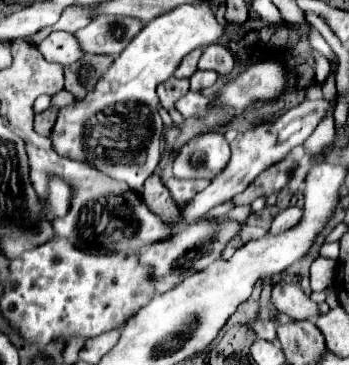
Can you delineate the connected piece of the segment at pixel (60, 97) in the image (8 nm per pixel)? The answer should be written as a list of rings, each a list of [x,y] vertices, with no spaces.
[[[61,90],[59,94],[55,94],[53,98],[51,98],[51,106],[55,106],[57,110],[63,110],[65,106],[69,106],[69,104],[73,104],[71,100],[75,100],[67,90]]]

